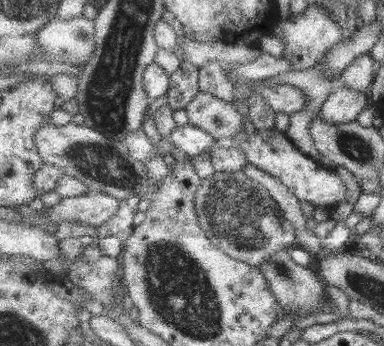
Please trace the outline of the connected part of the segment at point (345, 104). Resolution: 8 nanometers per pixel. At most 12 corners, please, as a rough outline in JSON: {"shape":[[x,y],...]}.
{"shape":[[337,85],[321,116],[348,123],[365,110],[367,94]]}

